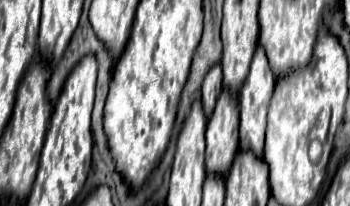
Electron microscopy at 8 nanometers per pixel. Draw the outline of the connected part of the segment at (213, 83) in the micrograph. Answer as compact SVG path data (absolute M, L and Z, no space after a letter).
M214 64L208 70L208 74L206 74L204 82L202 82L202 104L204 104L206 116L212 114L214 102L216 102L220 90L222 90L222 70L220 70L220 64Z

